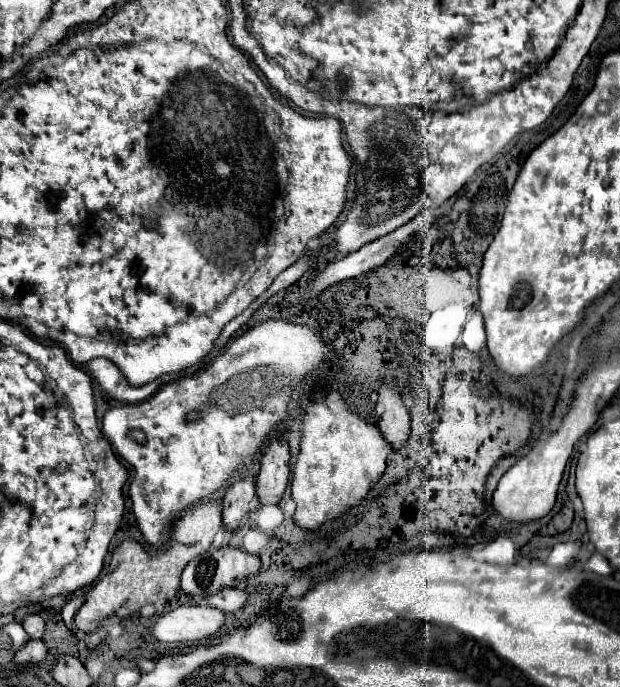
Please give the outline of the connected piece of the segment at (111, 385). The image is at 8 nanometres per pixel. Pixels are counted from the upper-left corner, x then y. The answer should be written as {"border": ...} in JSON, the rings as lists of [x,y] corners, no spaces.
{"border":[[[104,357],[92,359],[88,363],[88,369],[90,369],[92,377],[98,381],[100,389],[108,397],[112,397],[116,401],[122,401],[122,403],[142,403],[150,395],[154,395],[162,385],[166,385],[174,379],[174,375],[164,375],[164,377],[154,379],[152,383],[146,383],[144,387],[130,387],[126,383],[126,379],[122,377],[122,373],[118,371],[118,367]]]}

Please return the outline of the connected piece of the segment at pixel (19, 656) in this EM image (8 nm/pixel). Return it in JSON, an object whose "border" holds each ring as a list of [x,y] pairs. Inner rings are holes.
{"border":[[[30,639],[14,653],[16,663],[38,663],[44,657],[46,657],[46,647],[42,639]]]}

